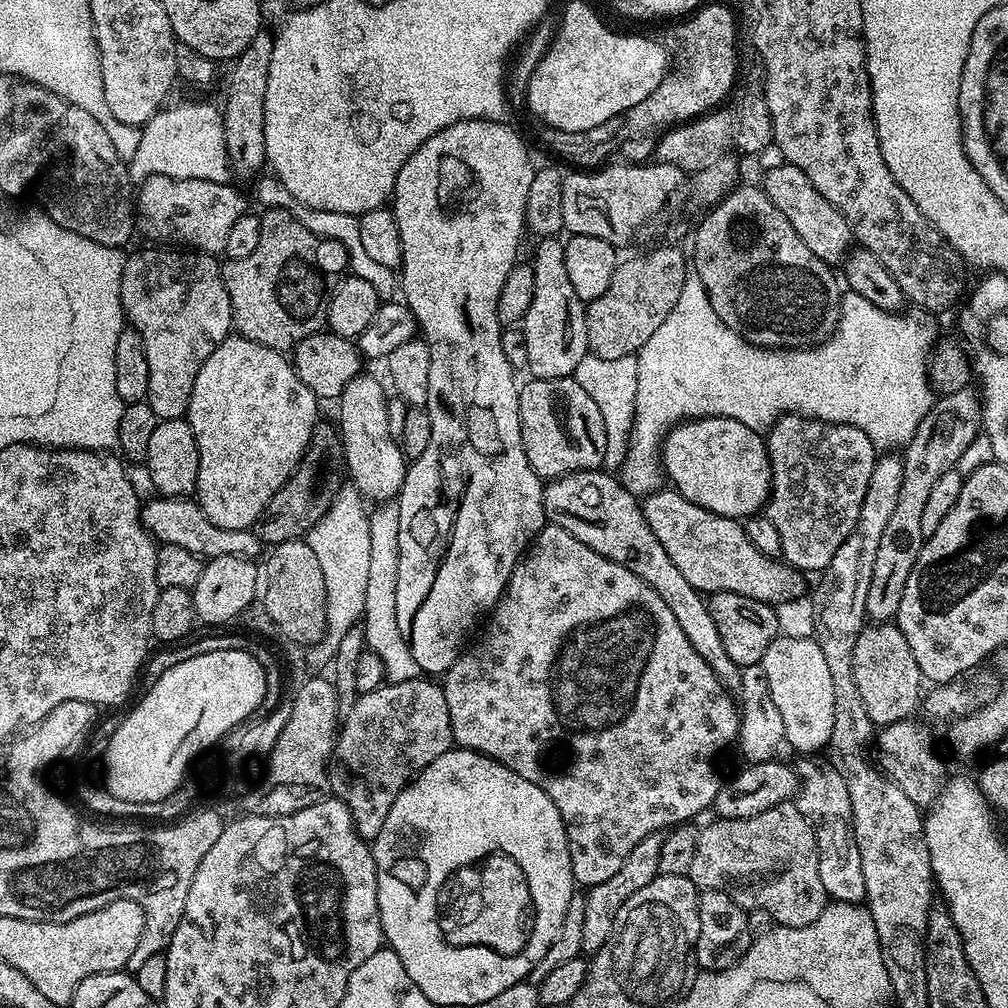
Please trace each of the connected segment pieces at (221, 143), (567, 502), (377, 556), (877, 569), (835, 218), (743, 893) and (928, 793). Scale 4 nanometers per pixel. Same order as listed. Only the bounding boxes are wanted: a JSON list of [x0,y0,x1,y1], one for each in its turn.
[[127,102,234,184],[544,470,740,690],[362,502,421,683],[866,387,983,622],[762,162,854,265],[687,803,830,928],[874,718,946,806]]

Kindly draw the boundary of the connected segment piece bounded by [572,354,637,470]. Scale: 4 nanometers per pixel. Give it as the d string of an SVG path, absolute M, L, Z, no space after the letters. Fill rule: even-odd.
M589 354L578 364L572 377L598 404L598 410L601 411L603 426L606 429L603 467L608 470L619 470L622 462L626 462L629 440L632 437L634 399L637 398L636 357L602 359Z

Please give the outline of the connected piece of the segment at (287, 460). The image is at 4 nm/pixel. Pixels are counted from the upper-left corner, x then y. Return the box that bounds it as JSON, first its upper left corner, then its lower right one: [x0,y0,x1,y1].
[186,334,318,530]

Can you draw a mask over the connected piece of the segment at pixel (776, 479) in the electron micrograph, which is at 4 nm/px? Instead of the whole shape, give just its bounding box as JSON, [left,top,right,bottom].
[766,416,878,574]

